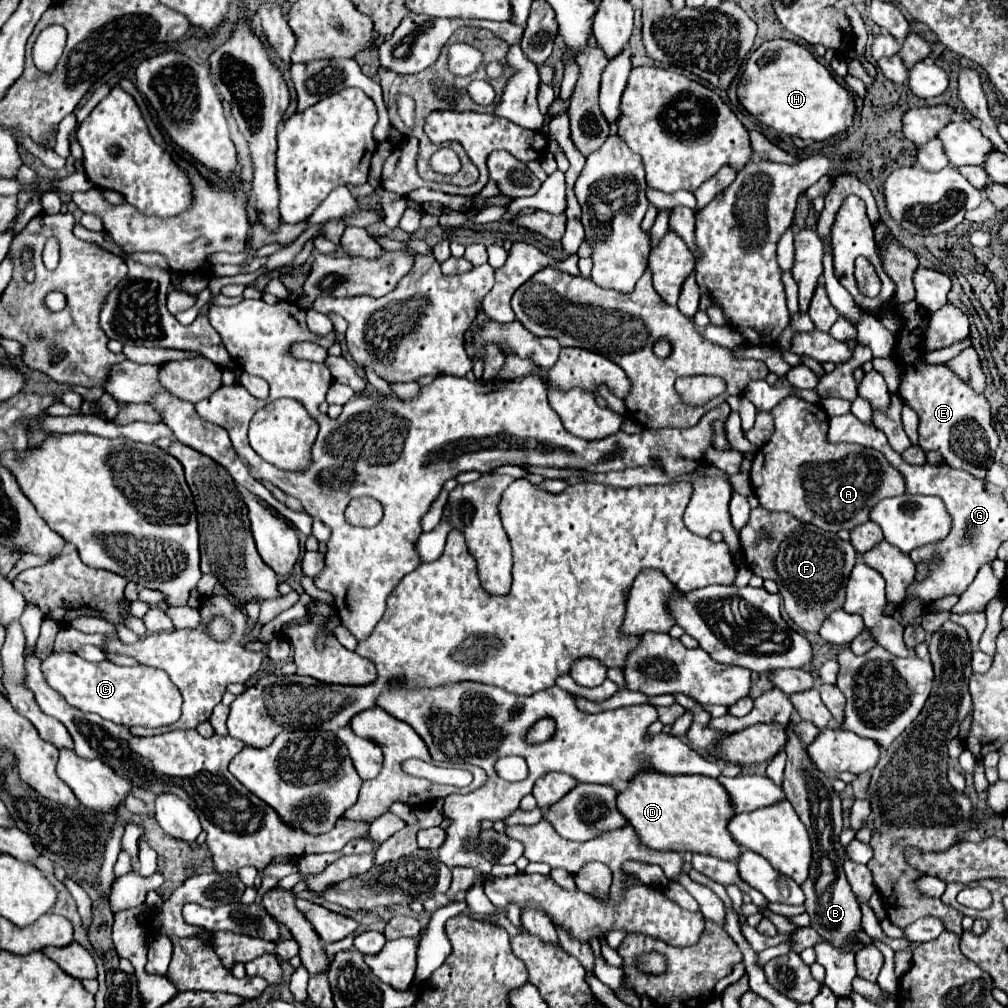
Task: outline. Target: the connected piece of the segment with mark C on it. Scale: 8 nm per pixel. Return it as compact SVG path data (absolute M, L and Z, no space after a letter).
M53 651L47 659L43 659L41 667L47 683L57 693L61 693L67 699L67 703L81 711L97 713L103 719L121 723L125 727L165 727L173 725L181 715L179 689L161 669L145 665L119 667L109 661L89 663L81 659L77 653L67 651Z

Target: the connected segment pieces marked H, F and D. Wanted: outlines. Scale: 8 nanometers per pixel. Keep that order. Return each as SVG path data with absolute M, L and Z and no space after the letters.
M785 39L765 41L749 55L737 95L743 107L761 123L801 139L831 139L843 133L853 121L849 113L855 103L851 91L839 85L833 73L823 67L807 47Z
M763 507L751 511L749 523L739 533L741 551L747 567L763 579L773 579L779 585L779 595L785 601L787 615L807 633L817 633L823 619L843 607L847 579L857 563L857 551L849 541L839 539L835 533L827 533L791 517L789 513L771 513Z
M653 771L639 773L629 789L619 793L617 805L629 825L639 833L641 841L651 849L707 853L733 863L741 855L739 845L727 831L735 809L731 807L731 797L717 779L703 775L661 775Z

